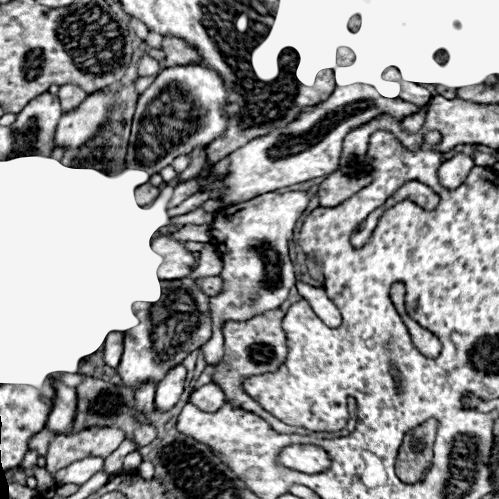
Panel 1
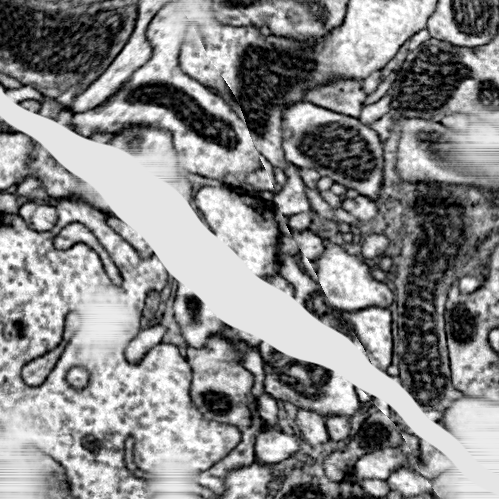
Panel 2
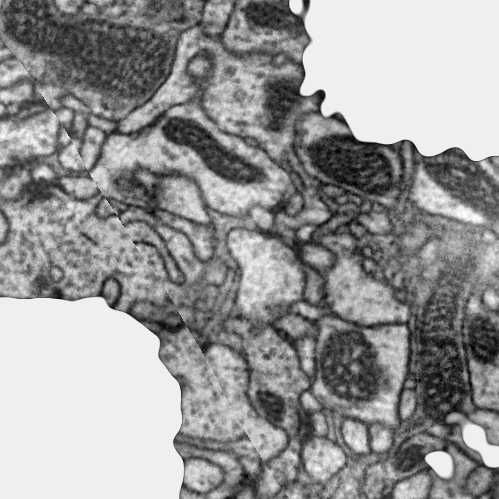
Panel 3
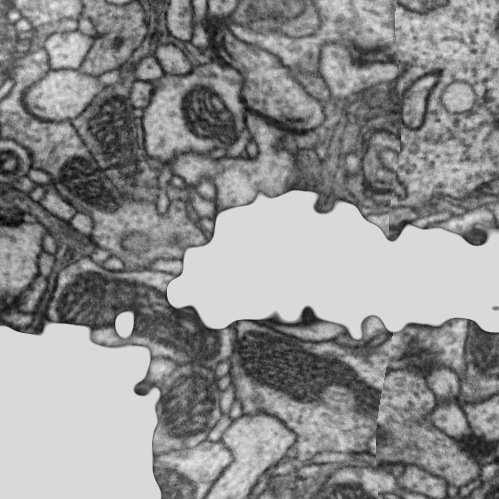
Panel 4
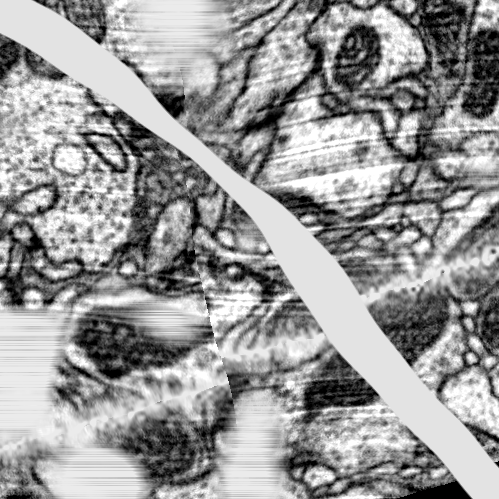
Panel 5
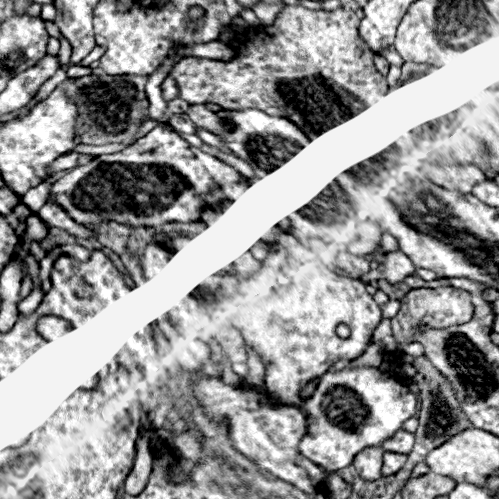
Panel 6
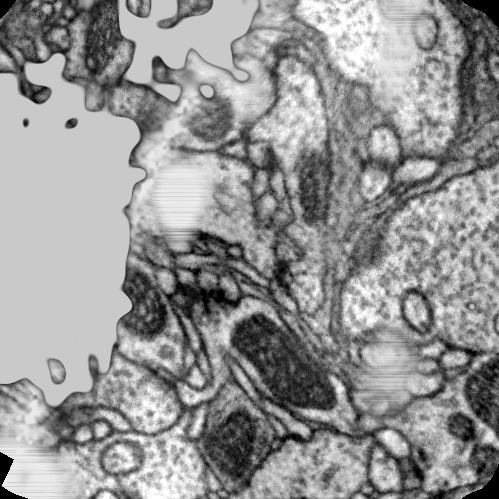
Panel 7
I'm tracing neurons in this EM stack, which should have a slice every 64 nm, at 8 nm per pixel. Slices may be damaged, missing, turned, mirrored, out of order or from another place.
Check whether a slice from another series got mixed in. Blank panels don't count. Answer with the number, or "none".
none

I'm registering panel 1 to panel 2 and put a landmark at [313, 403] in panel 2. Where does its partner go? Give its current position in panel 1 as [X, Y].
[169, 356]

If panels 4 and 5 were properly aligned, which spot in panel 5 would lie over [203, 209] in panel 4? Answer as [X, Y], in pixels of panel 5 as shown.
[405, 151]

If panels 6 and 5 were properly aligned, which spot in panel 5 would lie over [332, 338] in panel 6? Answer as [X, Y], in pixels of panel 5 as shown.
[349, 145]

